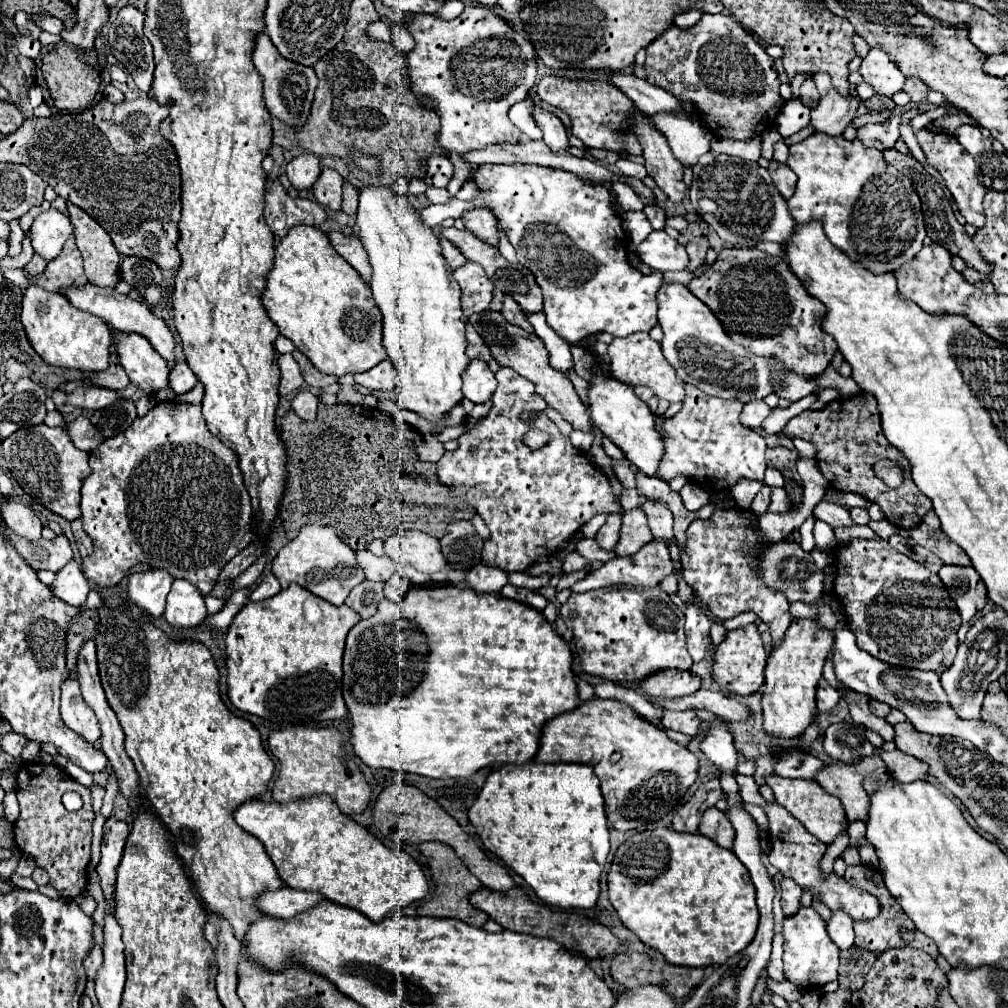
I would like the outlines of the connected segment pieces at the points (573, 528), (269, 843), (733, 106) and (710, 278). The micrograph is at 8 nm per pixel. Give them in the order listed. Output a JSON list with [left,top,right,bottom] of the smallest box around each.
[[436,368,618,572],[234,796,430,922],[644,14,784,140],[688,248,838,378]]

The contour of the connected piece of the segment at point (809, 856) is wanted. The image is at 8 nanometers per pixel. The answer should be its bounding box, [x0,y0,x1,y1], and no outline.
[736,774,880,920]

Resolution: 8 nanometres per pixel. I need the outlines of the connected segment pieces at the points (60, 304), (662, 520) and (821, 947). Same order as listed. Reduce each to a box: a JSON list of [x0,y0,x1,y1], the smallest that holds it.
[[20,286,112,372],[642,502,674,544],[784,908,840,986]]

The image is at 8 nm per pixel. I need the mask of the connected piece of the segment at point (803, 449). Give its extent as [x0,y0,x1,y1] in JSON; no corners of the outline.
[792,438,816,458]

